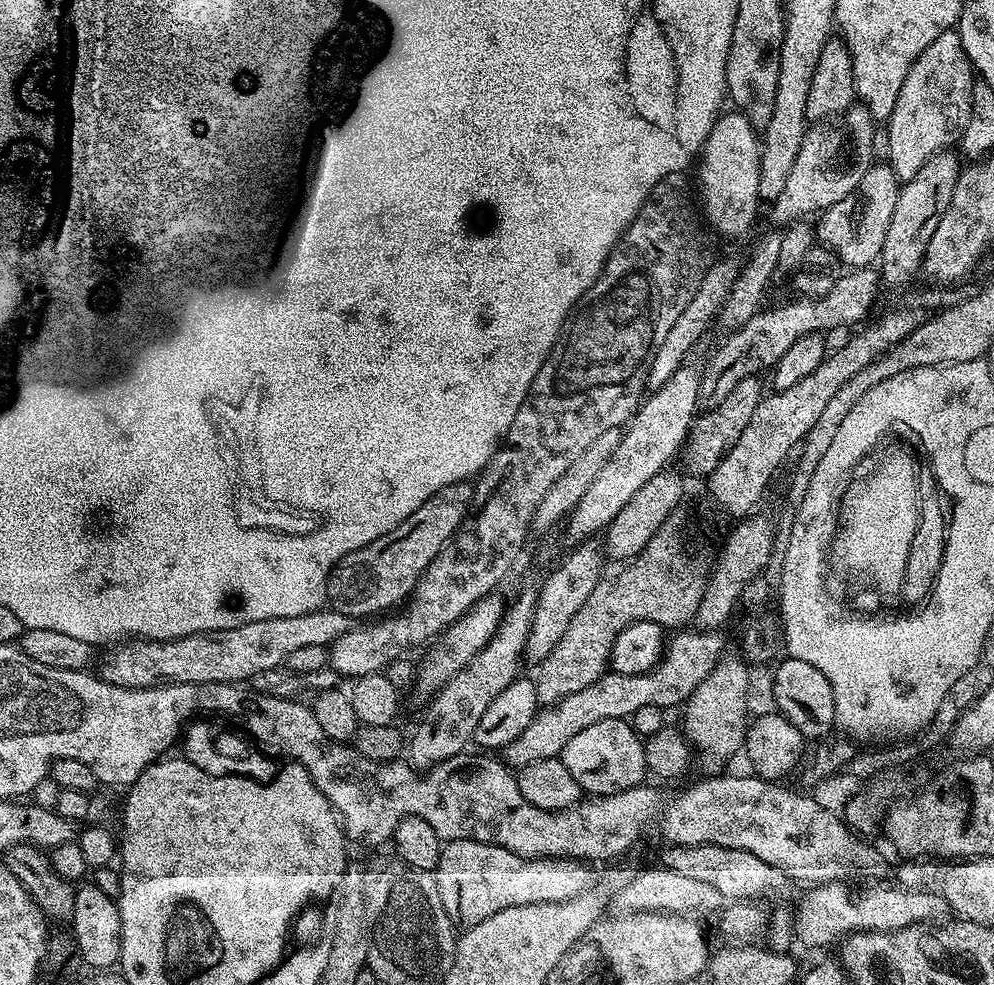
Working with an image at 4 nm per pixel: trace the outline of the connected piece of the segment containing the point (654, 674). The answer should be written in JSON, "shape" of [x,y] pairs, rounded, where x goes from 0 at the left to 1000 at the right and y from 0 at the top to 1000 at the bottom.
{"shape":[[[681,641],[677,645],[680,647],[677,650],[675,647],[669,653],[668,665],[653,682],[626,684],[613,680],[602,688],[602,692],[590,696],[590,701],[581,701],[581,705],[573,705],[560,715],[544,718],[533,737],[529,737],[529,741],[525,741],[517,753],[505,760],[507,775],[516,782],[522,782],[533,778],[533,774],[557,772],[562,769],[569,753],[577,749],[577,745],[590,741],[590,737],[598,737],[598,733],[635,729],[638,721],[646,717],[675,721],[679,715],[687,716],[702,698],[702,692],[706,692],[706,688],[710,688],[710,684],[720,678],[724,667],[729,665],[730,658],[724,651],[724,645],[723,641]]]}

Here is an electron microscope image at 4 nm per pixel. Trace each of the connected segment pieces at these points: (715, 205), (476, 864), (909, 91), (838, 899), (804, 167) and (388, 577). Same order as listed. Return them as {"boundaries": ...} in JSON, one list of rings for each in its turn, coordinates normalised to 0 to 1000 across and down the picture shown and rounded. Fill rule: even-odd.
{"boundaries":[[[[740,112],[735,113],[732,116],[730,114],[721,119],[718,129],[715,130],[715,134],[705,150],[700,170],[702,169],[702,181],[708,201],[706,209],[711,226],[722,238],[724,236],[732,240],[744,240],[756,229],[761,219],[761,211],[765,209],[762,195],[767,150],[762,133],[749,117]]],[[[460,853],[457,860],[446,862],[437,884],[448,910],[459,910],[458,937],[470,944],[481,940],[481,936],[489,936],[493,928],[501,928],[501,924],[513,920],[569,916],[581,912],[581,908],[593,905],[601,896],[602,890],[592,881],[595,880],[591,876],[578,871],[532,871],[500,857]],[[455,861],[459,861],[459,865]]],[[[955,30],[944,35],[928,55],[915,67],[911,75],[911,83],[907,83],[907,91],[903,91],[903,104],[899,104],[899,112],[893,118],[893,159],[897,176],[902,184],[908,185],[920,181],[928,169],[945,154],[957,151],[963,145],[972,128],[972,120],[976,120],[976,104],[978,103],[978,87],[980,70],[972,59],[972,51],[968,51],[968,39],[965,31]]],[[[853,895],[822,897],[799,918],[800,953],[813,962],[829,962],[832,958],[844,959],[858,946],[902,946],[921,938],[937,939],[955,929],[954,917],[945,905],[921,902],[869,902],[860,906]]],[[[858,108],[836,124],[821,124],[810,133],[803,156],[795,169],[791,189],[776,208],[777,219],[785,229],[812,220],[812,215],[824,217],[829,212],[847,205],[864,192],[867,181],[879,165],[877,145],[881,130],[872,110]]],[[[464,489],[436,499],[432,508],[419,516],[416,523],[405,525],[384,546],[371,548],[368,554],[341,565],[330,583],[329,612],[345,625],[355,627],[374,627],[378,620],[386,623],[405,614],[418,602],[419,593],[440,562],[463,539],[463,531],[475,511],[475,496],[474,490]]]]}

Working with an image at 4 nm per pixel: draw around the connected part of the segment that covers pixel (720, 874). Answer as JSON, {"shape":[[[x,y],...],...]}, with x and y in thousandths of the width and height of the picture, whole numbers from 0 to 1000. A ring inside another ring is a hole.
{"shape":[[[693,857],[691,859],[669,860],[667,880],[678,883],[682,887],[690,887],[690,891],[711,895],[722,902],[732,916],[757,916],[769,912],[772,906],[785,902],[791,894],[790,886],[780,881],[775,875],[767,875],[767,871],[759,871],[751,863],[727,861],[721,857]]]}

